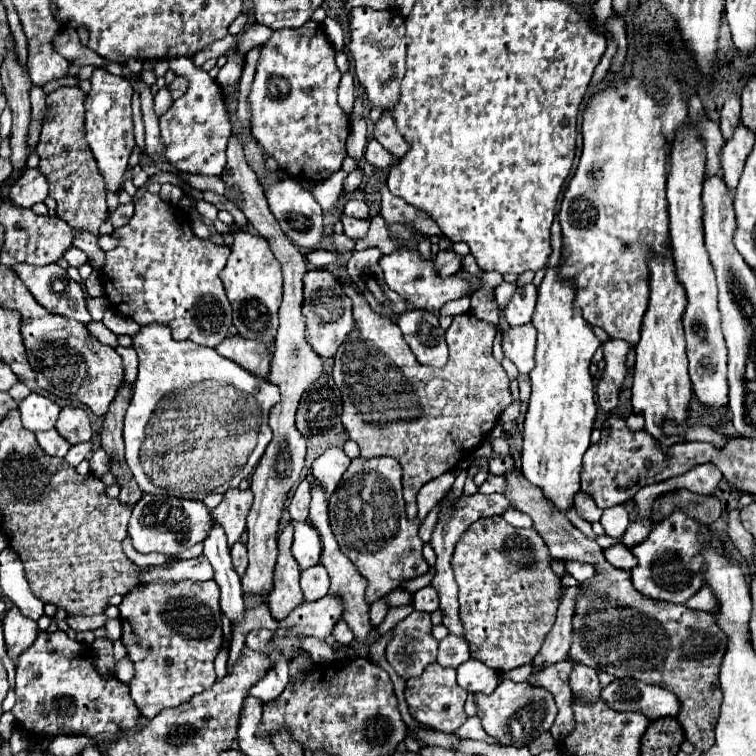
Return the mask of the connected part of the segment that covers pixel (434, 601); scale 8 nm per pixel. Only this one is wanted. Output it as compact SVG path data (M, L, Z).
M429 585L429 587L423 587L419 589L415 595L413 595L413 607L417 611L427 611L427 613L433 613L439 609L439 597L435 593L435 589Z

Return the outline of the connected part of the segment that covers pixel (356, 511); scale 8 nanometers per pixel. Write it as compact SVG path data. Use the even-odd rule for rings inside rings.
M391 457L353 459L335 493L331 495L329 519L341 551L367 579L367 603L375 603L397 589L403 581L429 571L429 565L421 553L423 541L417 535L419 519L407 521L399 461Z

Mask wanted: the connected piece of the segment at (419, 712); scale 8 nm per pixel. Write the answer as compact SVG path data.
M431 663L423 671L421 677L407 679L405 699L407 699L407 705L413 707L415 719L421 725L427 725L431 729L437 729L437 731L443 731L443 733L453 733L455 729L459 729L463 725L463 721L467 721L467 715L463 713L467 691L457 685L455 669L445 669L439 663Z

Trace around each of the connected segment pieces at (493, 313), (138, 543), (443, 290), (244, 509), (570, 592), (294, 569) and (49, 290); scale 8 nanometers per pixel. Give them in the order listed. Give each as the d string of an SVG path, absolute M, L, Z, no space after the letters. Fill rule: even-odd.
M473 255L463 257L461 263L467 273L471 273L473 277L477 277L481 281L479 289L471 295L471 313L481 321L487 321L491 325L499 325L499 307L495 303L495 287L503 281L503 277L497 273L481 271L477 267Z
M143 495L141 501L133 507L129 521L129 537L139 553L165 553L173 555L183 549L201 543L207 537L207 529L211 529L211 511L203 501L177 499L169 495Z
M397 249L391 255L385 255L379 259L379 265L385 275L385 283L391 291L399 293L403 299L407 299L411 305L417 309L427 309L427 311L437 311L441 309L447 301L459 299L467 293L469 281L463 279L463 273L455 273L449 279L441 279L433 267L431 261L423 261L417 251L407 251L407 249Z
M229 489L223 495L223 501L213 509L213 517L215 521L219 521L219 525L223 525L229 545L239 541L241 535L245 533L245 519L251 505L253 505L251 489L245 489L245 491Z
M569 587L565 589L563 599L559 601L557 609L557 621L547 635L541 651L533 659L533 673L539 669L545 669L549 665L555 665L559 661L565 661L569 655L569 645L571 645L571 619L575 611L575 597L579 595L579 587Z
M289 523L279 535L279 557L275 565L273 589L271 597L267 597L269 611L277 621L283 621L297 605L303 603L303 593L299 587L301 569L291 555L291 541L293 541L293 525Z
M19 263L19 265L13 265L13 271L15 271L15 275L19 275L19 279L25 283L25 287L31 291L31 295L35 297L35 301L39 305L43 305L51 313L57 313L57 315L75 319L75 321L79 321L83 325L91 323L91 315L89 315L89 311L85 307L85 291L83 291L83 287L79 283L75 283L67 275L67 271L63 267L59 267L57 263L51 263L47 267Z

